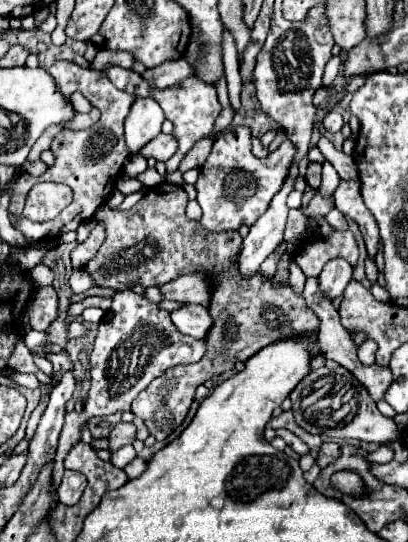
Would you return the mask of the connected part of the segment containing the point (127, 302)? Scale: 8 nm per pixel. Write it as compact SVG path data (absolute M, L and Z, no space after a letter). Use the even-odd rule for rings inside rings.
M125 290L113 296L113 306L99 324L95 346L90 354L90 376L93 382L91 382L89 396L81 412L73 412L71 414L73 418L65 418L65 424L59 436L59 446L57 446L57 454L53 460L53 474L51 474L51 482L53 482L51 508L59 504L57 486L65 470L63 460L67 456L67 450L71 450L75 442L81 442L81 428L87 424L87 420L95 416L109 416L115 412L131 410L131 402L139 396L139 392L147 384L151 384L151 380L163 376L173 366L199 362L203 354L205 354L205 342L181 334L171 322L167 310L157 308L153 302L135 294L133 290Z

